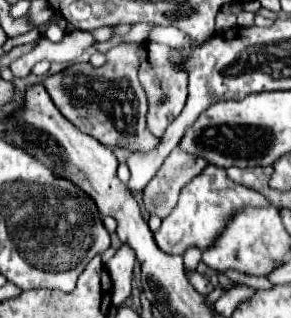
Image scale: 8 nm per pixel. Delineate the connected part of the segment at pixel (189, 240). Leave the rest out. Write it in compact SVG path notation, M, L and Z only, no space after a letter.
M208 165L206 171L196 175L182 189L178 205L162 221L160 229L154 233L154 239L156 239L158 247L164 253L170 253L170 255L184 255L186 249L190 249L190 247L198 247L200 251L206 251L206 249L210 249L216 243L218 235L226 229L226 223L240 209L246 209L246 207L268 207L268 205L270 205L270 201L264 195L260 195L258 191L248 189L248 187L228 179L226 177L226 169Z

